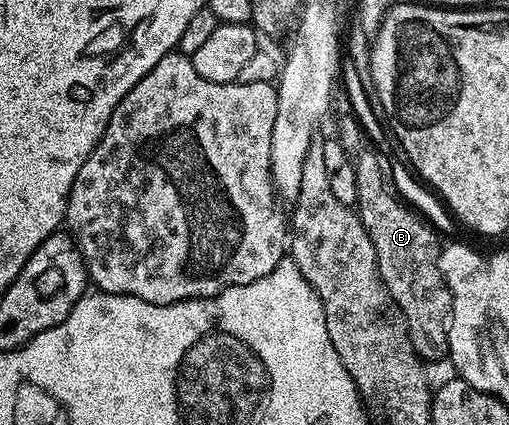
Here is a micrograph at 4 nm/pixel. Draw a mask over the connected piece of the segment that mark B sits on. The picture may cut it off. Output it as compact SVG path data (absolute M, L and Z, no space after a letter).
M368 149L356 155L353 163L357 193L355 209L363 228L367 228L367 236L371 236L371 244L375 244L379 276L385 281L391 300L395 300L407 320L411 344L417 355L422 360L444 359L449 348L447 319L453 309L453 301L445 277L437 267L439 241L432 228L393 195L392 188L385 183L385 170L377 155L380 153L376 149Z

